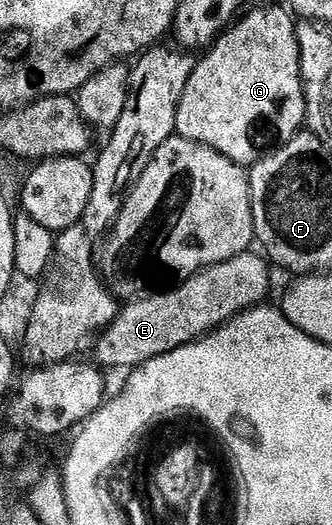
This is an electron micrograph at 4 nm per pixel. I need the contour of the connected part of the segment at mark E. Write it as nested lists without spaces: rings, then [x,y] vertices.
[[[252,250],[243,252],[226,262],[204,268],[167,290],[127,301],[114,322],[95,341],[95,363],[105,369],[137,368],[156,356],[193,344],[242,312],[261,307],[272,288],[273,269],[263,255],[254,253]]]

